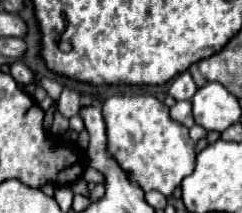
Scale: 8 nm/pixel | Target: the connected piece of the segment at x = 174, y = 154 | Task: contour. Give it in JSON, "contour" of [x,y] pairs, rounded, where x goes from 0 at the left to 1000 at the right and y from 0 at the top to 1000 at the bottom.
{"contour":[[[463,451],[421,488],[421,535],[438,573],[446,723],[529,817],[537,854],[595,901],[653,892],[678,920],[702,920],[711,892],[802,808],[818,714],[802,657],[777,638],[777,601],[719,582],[694,498],[636,451]]]}

